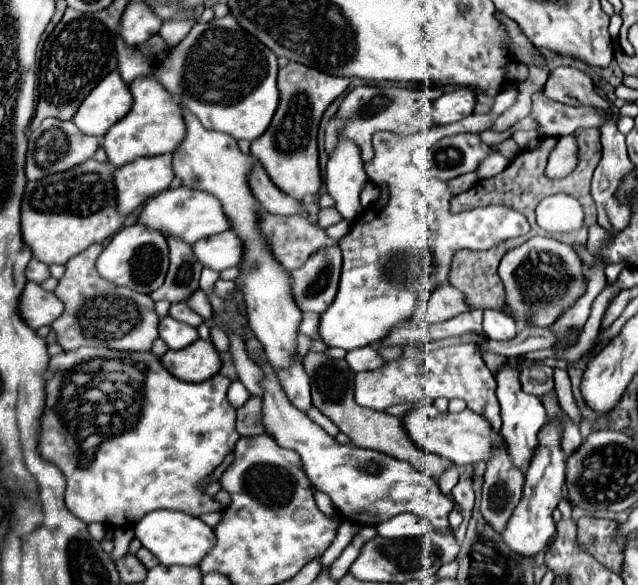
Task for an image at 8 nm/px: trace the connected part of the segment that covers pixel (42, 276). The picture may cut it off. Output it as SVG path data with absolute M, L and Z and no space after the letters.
M32 258L32 260L30 260L30 264L28 264L28 268L26 268L26 278L28 278L28 280L32 280L32 282L36 282L36 284L42 284L48 276L50 276L48 266L46 266L46 264L42 264L40 260Z

